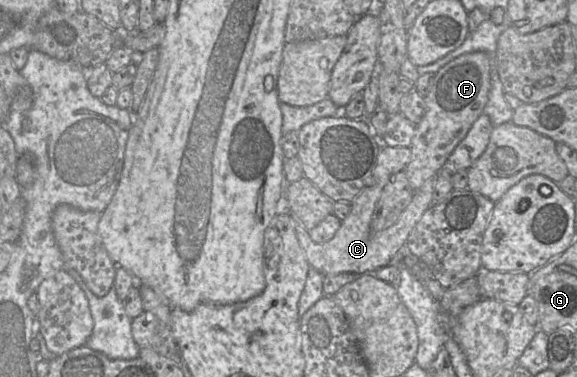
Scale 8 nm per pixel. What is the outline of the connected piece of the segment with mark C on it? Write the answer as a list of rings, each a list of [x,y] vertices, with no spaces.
[[[381,147],[376,166],[372,172],[372,177],[367,178],[366,186],[351,202],[349,215],[342,220],[340,228],[328,242],[315,243],[311,239],[309,231],[305,229],[299,218],[295,214],[290,214],[297,238],[304,250],[310,267],[316,269],[323,275],[336,275],[343,272],[362,275],[368,272],[374,272],[389,264],[403,265],[403,255],[401,253],[405,249],[410,232],[421,219],[424,212],[431,206],[436,176],[426,180],[422,186],[415,191],[412,201],[402,212],[394,225],[382,232],[372,234],[371,221],[376,203],[381,196],[384,186],[388,183],[393,174],[404,171],[410,160],[410,147]]]

